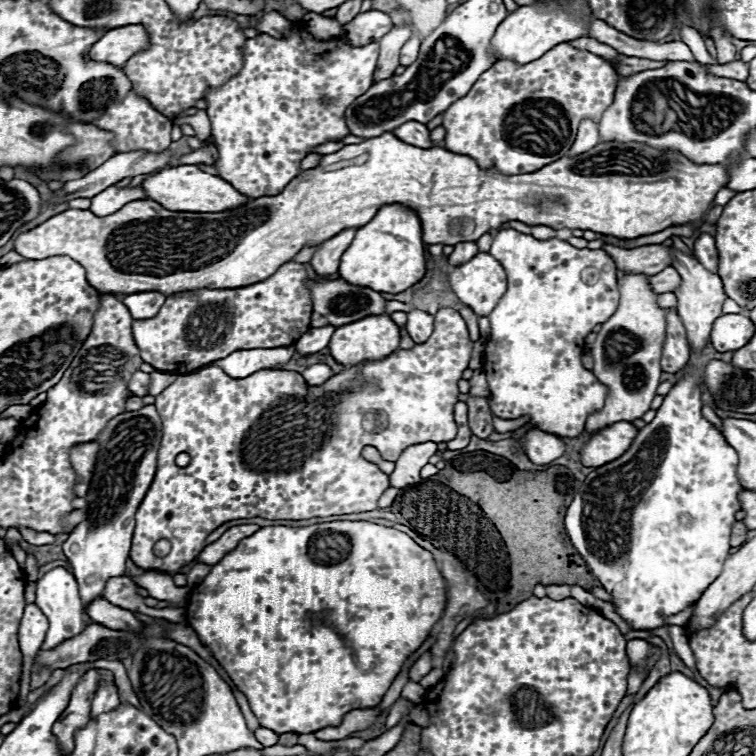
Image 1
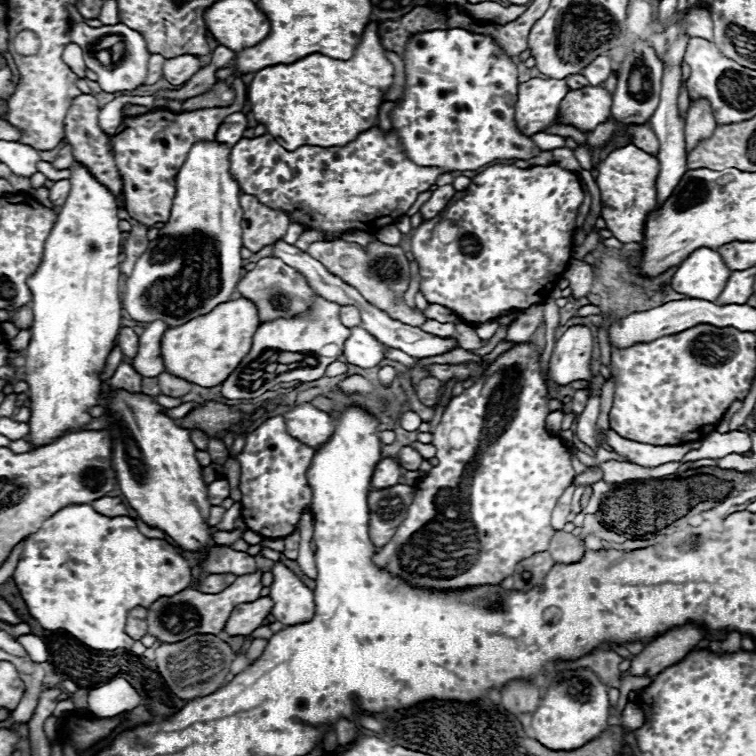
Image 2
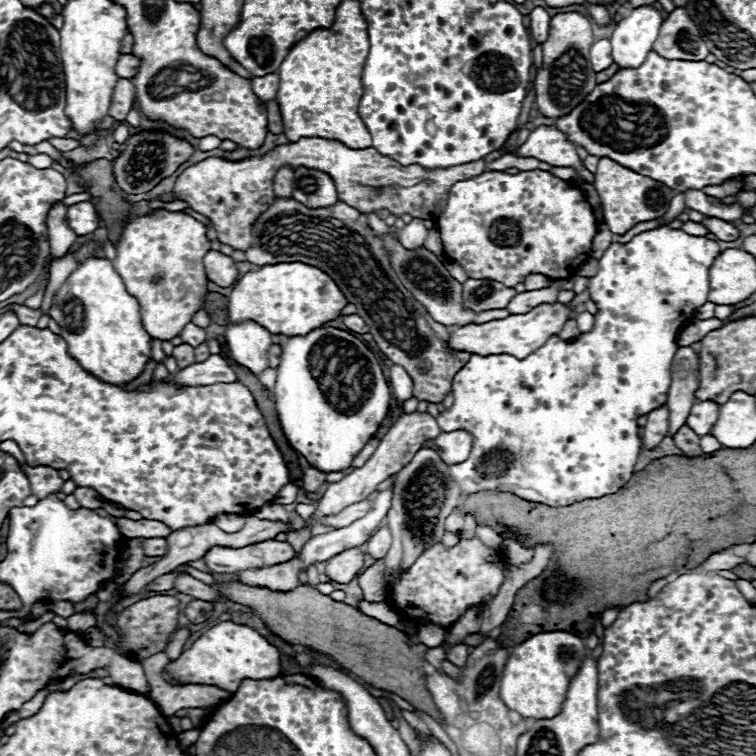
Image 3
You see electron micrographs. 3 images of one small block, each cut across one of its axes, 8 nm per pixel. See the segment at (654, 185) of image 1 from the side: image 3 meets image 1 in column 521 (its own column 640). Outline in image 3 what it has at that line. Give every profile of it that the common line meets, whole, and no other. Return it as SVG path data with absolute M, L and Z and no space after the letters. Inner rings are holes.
M600 158L598 172L594 174L594 186L596 186L596 192L598 192L600 202L602 202L604 224L614 234L624 234L626 230L630 230L638 222L656 220L660 216L664 216L672 196L676 194L676 190L668 190L668 186L664 186L648 176L636 174L634 170L624 168L610 158Z

